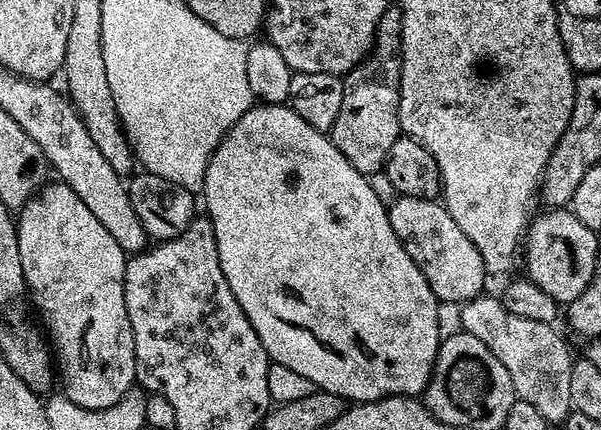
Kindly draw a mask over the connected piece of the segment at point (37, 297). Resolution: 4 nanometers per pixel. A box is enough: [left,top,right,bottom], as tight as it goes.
[16,181,137,410]

